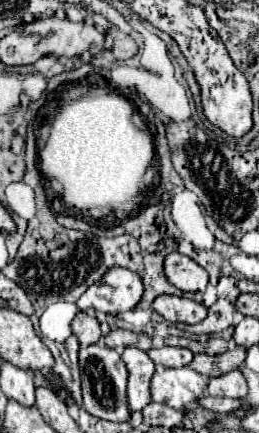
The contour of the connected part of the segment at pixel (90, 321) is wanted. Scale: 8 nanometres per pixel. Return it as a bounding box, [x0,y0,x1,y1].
[71,310,101,346]

